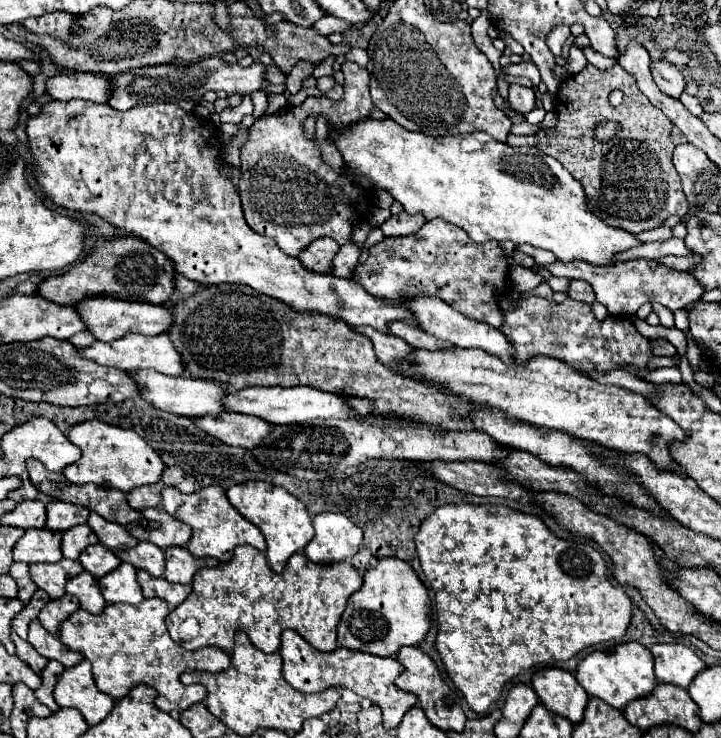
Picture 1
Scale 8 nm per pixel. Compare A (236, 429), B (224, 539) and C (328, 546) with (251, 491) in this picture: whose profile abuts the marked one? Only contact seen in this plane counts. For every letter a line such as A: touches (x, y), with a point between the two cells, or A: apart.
A: apart
B: touches (247, 519)
C: touches (313, 534)

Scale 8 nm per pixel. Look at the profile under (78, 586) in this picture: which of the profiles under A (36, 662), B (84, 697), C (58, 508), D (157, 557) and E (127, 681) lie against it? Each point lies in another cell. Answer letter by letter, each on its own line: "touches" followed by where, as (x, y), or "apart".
A: apart
B: apart
C: apart
D: apart
E: touches (93, 613)

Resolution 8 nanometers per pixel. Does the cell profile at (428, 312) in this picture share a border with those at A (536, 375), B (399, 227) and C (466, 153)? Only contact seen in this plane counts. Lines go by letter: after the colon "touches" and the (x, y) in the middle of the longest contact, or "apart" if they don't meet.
A: touches (487, 352)
B: apart
C: apart

